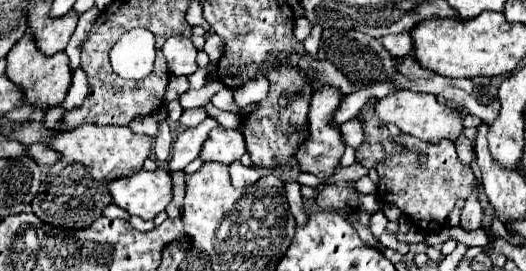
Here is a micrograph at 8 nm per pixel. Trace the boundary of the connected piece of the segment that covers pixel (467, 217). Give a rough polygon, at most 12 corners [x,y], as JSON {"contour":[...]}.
{"contour":[[478,188],[462,208],[460,228],[478,230],[482,206]]}

